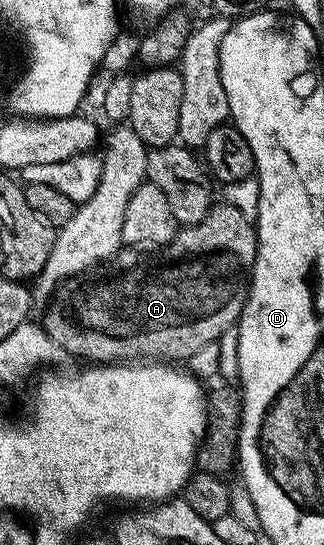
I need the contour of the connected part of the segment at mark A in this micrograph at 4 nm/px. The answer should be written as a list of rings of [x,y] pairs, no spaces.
[[[228,204],[214,205],[202,222],[178,229],[169,245],[160,247],[158,254],[161,255],[158,258],[153,254],[156,253],[142,252],[137,248],[122,248],[108,262],[94,266],[84,277],[67,278],[58,285],[48,303],[47,309],[49,311],[45,314],[43,325],[47,333],[52,336],[53,342],[64,348],[66,355],[73,357],[74,354],[77,358],[89,358],[85,360],[93,364],[121,364],[126,360],[160,360],[165,364],[181,364],[184,363],[181,362],[184,358],[189,358],[192,354],[207,349],[209,345],[212,347],[223,336],[223,332],[227,328],[237,325],[241,316],[241,309],[245,307],[245,301],[249,299],[248,281],[252,275],[255,256],[257,255],[257,227],[250,218],[243,216],[243,212],[239,212],[239,208]]]

